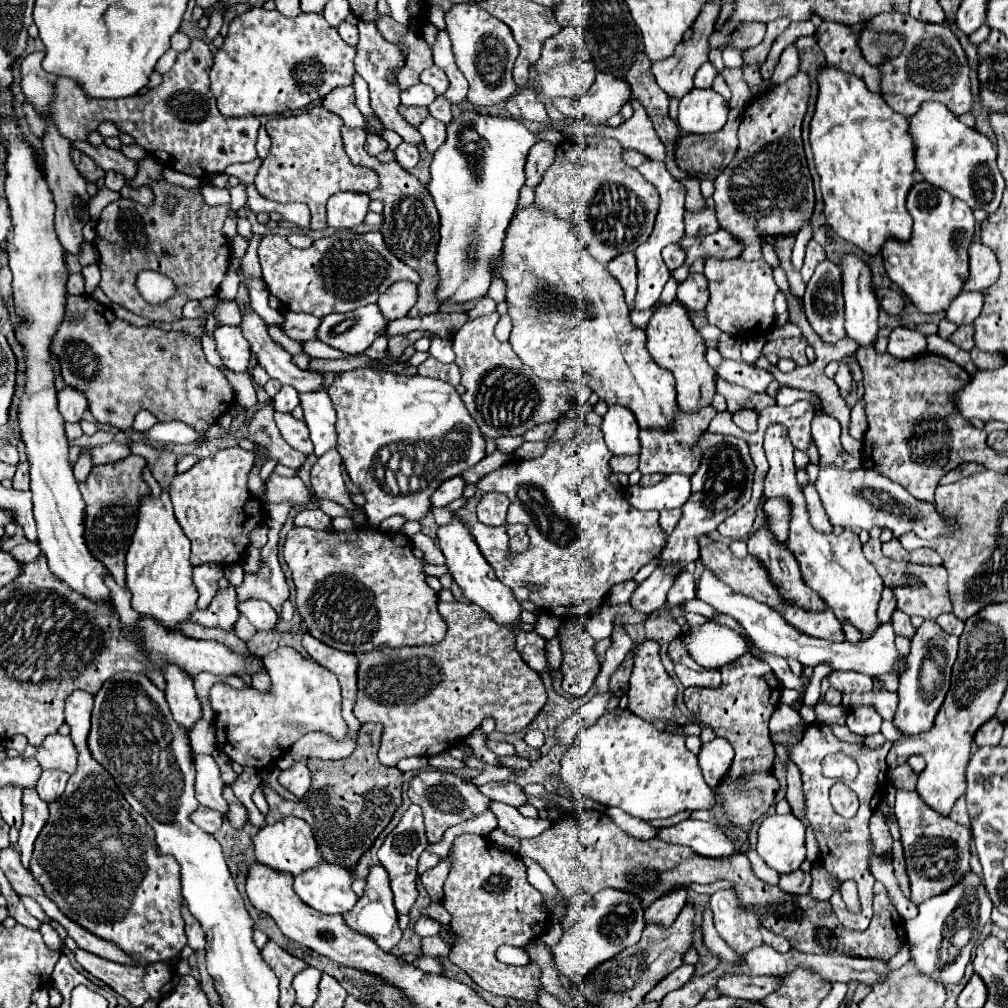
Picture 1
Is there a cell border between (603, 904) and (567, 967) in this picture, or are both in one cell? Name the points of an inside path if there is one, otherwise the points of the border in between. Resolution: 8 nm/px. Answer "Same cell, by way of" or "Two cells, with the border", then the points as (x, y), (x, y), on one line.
Same cell, by way of (577, 941)

